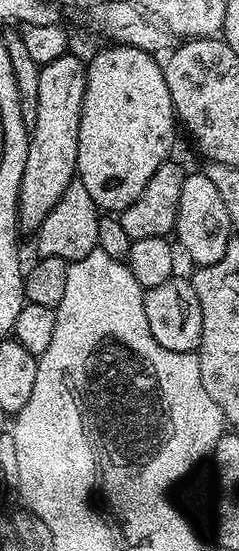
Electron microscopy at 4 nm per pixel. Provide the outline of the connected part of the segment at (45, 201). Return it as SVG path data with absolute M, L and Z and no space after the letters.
M65 55L40 66L38 75L38 120L30 131L26 167L20 184L21 230L35 231L50 215L54 203L62 199L62 191L70 187L76 177L78 163L78 127L82 119L82 103L86 95L88 70L85 62L73 55Z

